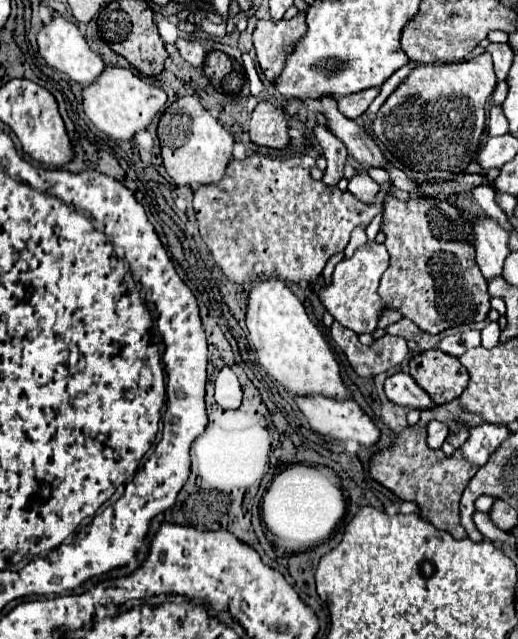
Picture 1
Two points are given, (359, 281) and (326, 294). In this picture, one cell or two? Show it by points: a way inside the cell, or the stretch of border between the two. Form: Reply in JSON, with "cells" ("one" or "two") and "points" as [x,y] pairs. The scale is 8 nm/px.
{"cells":"one","points":[[343,287]]}

